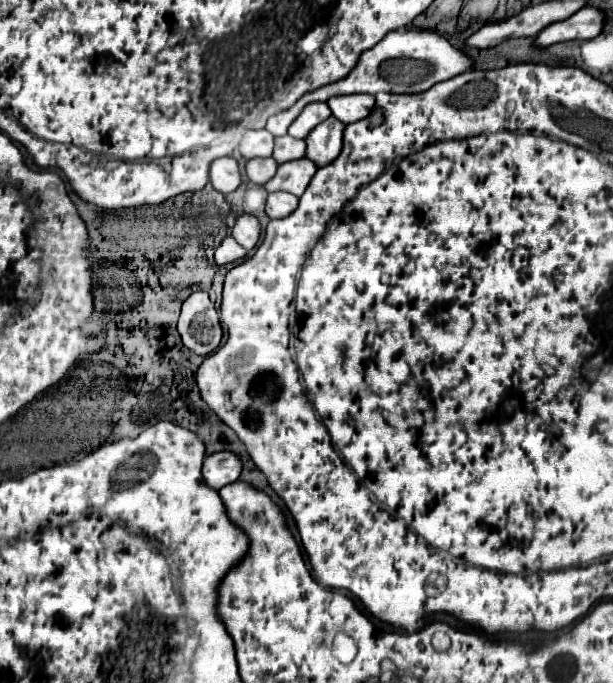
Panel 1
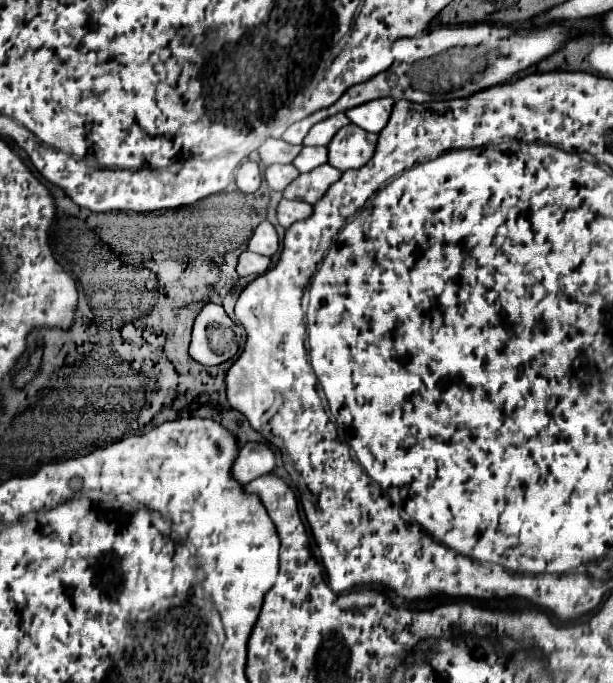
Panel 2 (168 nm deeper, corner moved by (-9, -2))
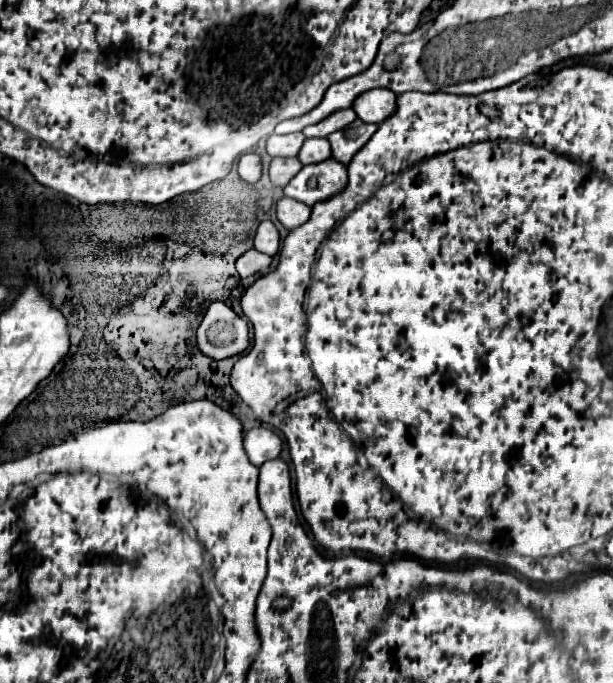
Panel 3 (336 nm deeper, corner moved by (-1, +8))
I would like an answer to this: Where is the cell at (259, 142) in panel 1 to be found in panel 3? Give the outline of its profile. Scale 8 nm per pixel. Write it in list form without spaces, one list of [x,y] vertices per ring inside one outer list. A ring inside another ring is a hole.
[[[295,132],[295,134],[287,134],[287,136],[273,134],[267,140],[267,152],[271,156],[297,156],[303,142],[305,142],[303,132]]]

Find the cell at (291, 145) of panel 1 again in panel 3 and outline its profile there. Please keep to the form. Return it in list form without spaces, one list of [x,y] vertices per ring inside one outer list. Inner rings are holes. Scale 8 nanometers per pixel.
[[[309,138],[303,144],[303,150],[297,156],[299,160],[303,160],[303,164],[317,164],[323,162],[327,158],[331,158],[331,146],[327,138]]]

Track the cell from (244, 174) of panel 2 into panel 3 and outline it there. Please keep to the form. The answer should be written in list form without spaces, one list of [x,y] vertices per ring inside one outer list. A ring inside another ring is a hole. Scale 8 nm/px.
[[[247,152],[239,160],[239,176],[245,182],[255,184],[261,178],[261,158],[255,152]]]

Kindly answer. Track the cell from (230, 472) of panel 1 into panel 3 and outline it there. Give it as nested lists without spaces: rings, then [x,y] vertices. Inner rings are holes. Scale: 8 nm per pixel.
[[[253,428],[245,434],[245,452],[255,466],[261,466],[281,454],[281,438],[269,428]]]

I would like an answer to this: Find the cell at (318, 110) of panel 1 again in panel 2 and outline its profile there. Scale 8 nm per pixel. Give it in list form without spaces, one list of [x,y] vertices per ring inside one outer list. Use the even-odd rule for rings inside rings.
[[[335,114],[331,118],[325,118],[323,122],[319,122],[311,128],[311,132],[303,140],[303,144],[307,144],[307,146],[327,146],[331,142],[333,134],[347,124],[349,124],[349,118],[345,114]]]

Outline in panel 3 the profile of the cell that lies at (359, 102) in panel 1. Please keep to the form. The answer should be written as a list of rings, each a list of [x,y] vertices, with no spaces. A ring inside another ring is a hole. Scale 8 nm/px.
[[[377,88],[377,90],[371,90],[371,92],[363,92],[363,96],[359,96],[355,100],[353,110],[363,122],[381,124],[391,114],[395,114],[397,96],[395,96],[395,92],[391,92],[387,88]]]

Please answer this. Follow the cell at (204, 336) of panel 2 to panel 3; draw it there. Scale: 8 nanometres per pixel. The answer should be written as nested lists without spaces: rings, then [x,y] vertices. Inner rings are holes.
[[[213,302],[205,312],[205,318],[197,330],[197,344],[199,350],[213,360],[239,356],[249,348],[249,322],[244,315],[235,314],[225,302]]]

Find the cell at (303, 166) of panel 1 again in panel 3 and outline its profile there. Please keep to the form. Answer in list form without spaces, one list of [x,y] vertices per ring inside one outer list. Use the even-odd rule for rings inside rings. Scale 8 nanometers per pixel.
[[[325,160],[319,164],[305,166],[295,180],[283,188],[285,196],[295,198],[307,206],[315,206],[317,202],[325,202],[339,194],[347,186],[347,168],[337,160]]]

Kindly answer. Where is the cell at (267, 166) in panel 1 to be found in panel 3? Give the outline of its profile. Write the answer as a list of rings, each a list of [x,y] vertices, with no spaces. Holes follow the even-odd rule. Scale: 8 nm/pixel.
[[[273,158],[269,166],[269,176],[275,186],[285,188],[289,180],[303,168],[303,164],[297,158]]]

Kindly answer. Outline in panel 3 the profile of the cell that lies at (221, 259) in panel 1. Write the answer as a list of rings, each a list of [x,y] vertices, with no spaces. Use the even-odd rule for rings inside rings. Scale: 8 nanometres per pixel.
[[[249,250],[237,260],[237,272],[239,272],[241,278],[253,276],[257,272],[265,272],[271,266],[271,260],[273,258],[267,256],[267,254],[261,254],[257,250]]]

